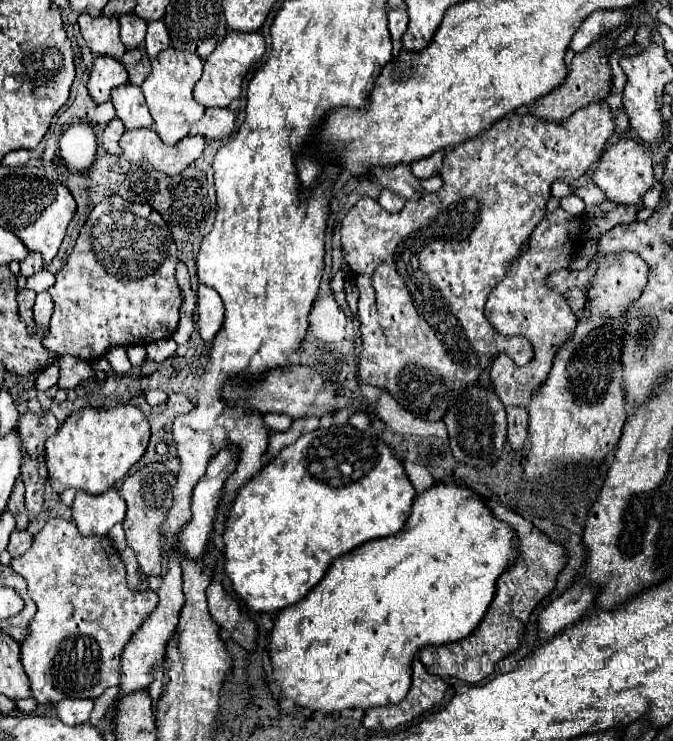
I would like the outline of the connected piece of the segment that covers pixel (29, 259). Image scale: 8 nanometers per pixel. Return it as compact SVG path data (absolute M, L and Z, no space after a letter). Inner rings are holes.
M30 254L20 262L20 274L24 278L30 278L32 274L42 270L42 256L40 254Z

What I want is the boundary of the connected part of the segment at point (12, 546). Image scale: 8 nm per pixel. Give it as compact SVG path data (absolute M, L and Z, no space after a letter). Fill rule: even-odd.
M14 530L10 536L10 544L8 544L8 552L12 554L12 558L22 556L28 548L32 546L32 534L26 530Z

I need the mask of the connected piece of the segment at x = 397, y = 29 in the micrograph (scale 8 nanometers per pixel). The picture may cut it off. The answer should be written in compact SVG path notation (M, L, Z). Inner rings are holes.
M390 10L388 12L388 30L394 40L400 40L400 36L408 28L408 14L406 10Z

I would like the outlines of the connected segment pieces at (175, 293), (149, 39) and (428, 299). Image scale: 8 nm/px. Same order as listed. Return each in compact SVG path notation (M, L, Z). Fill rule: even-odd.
M110 196L96 204L80 230L66 266L56 274L56 284L48 290L54 300L54 314L42 340L44 348L52 352L54 358L70 354L92 362L114 346L146 346L154 340L172 338L178 328L178 310L182 306L182 292L174 278L176 264L178 256L172 234L164 218L152 206L130 204L120 196Z
M162 20L148 22L146 42L144 42L144 50L146 50L148 58L154 58L158 52L166 50L168 46L170 46L170 36L168 36L168 30L166 30L164 22Z
M592 102L588 108L578 110L576 114L572 114L572 118L568 118L568 120L564 120L560 124L544 122L544 120L534 118L530 114L526 114L526 116L510 114L510 116L498 120L496 124L492 124L492 128L482 132L480 136L476 136L472 140L466 140L466 142L462 142L462 144L458 144L454 148L448 148L448 152L444 156L444 166L440 170L444 186L438 192L424 192L418 200L408 202L406 208L400 210L398 214L384 212L384 208L380 208L380 204L374 198L362 196L358 200L358 204L342 220L342 246L346 250L346 262L348 262L348 266L354 275L355 284L360 292L358 318L362 322L360 332L362 332L362 340L364 340L362 360L360 360L361 380L376 387L386 388L398 404L402 404L406 410L410 410L412 414L416 414L416 416L420 416L424 420L442 420L442 416L446 414L448 404L454 400L454 396L460 394L468 384L472 384L474 380L480 378L480 374L488 366L488 358L492 354L506 352L518 366L522 367L524 364L528 364L532 360L532 356L534 356L532 344L522 336L508 338L508 336L498 334L484 316L486 298L492 292L492 288L504 278L504 274L508 272L512 260L520 254L522 246L526 246L534 226L546 214L546 202L550 198L552 182L562 180L566 184L572 184L576 178L580 178L582 174L592 170L594 164L598 162L610 134L614 134L614 118L612 118L612 112L610 112L606 102Z

